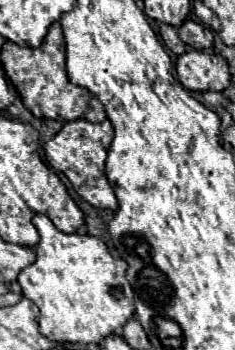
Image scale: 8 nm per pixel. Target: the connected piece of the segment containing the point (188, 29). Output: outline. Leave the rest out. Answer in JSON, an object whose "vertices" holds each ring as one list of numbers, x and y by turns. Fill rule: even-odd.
{"vertices":[[192,19,182,23,182,27,178,29,178,35,188,47,200,49,200,51,202,49,210,49,212,47,212,39,214,39,212,31,206,25,202,25,198,21,192,21]]}

